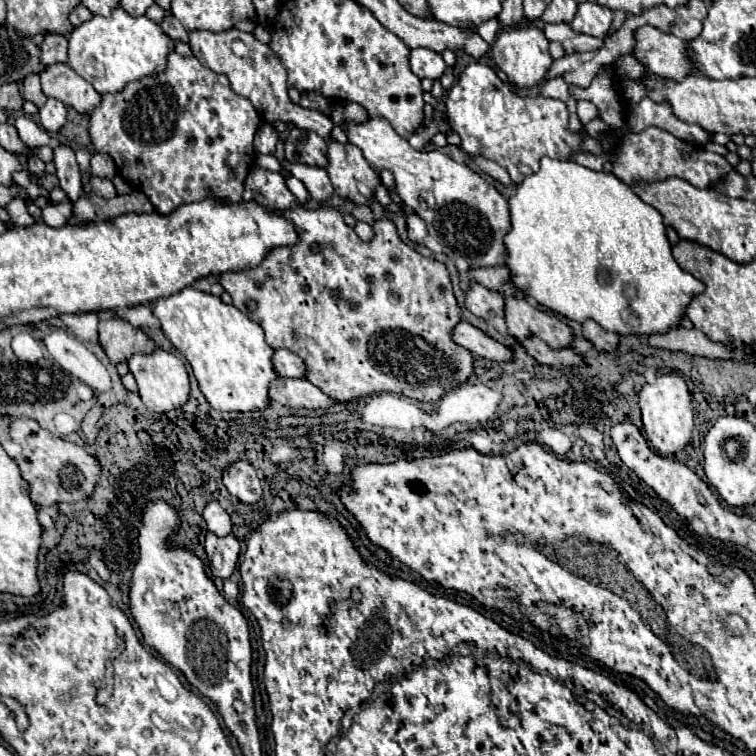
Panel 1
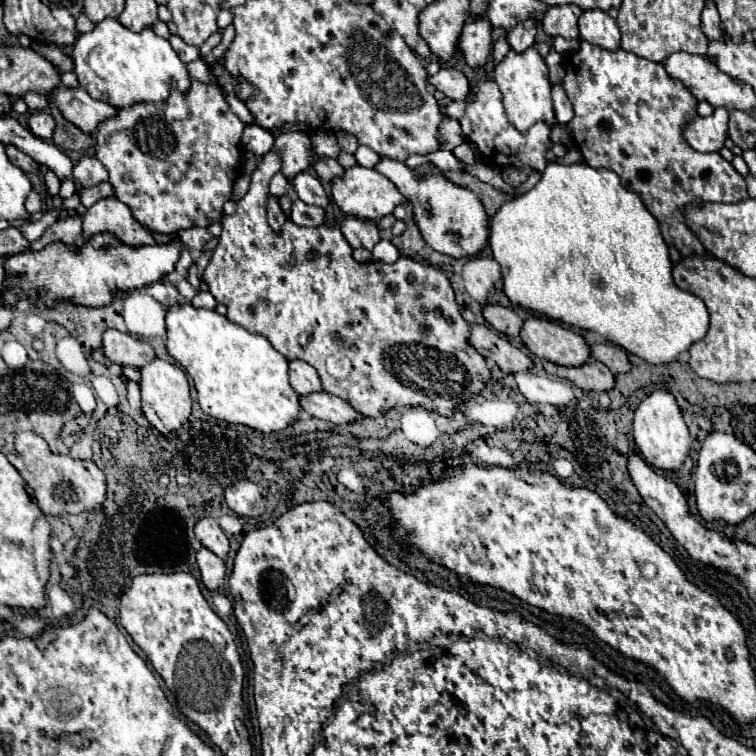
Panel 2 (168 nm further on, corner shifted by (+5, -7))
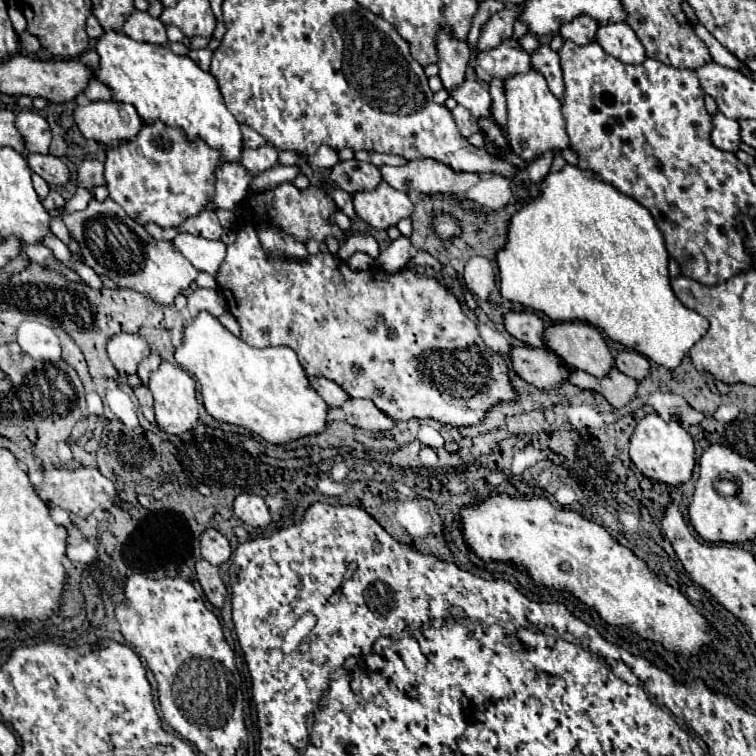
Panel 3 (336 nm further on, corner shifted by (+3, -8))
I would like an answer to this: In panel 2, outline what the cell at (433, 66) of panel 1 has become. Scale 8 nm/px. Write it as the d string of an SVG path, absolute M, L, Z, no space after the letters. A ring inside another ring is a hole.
M449 67L449 69L441 69L439 73L429 75L427 81L429 81L435 89L443 91L449 99L455 99L455 101L463 101L463 99L469 95L469 81L467 81L467 77L465 77L461 71L457 71L457 69L451 69L451 67Z

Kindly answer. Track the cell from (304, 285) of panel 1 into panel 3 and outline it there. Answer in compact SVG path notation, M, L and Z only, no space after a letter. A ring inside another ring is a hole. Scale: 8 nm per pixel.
M245 226L237 232L237 238L231 246L227 246L227 256L225 262L221 264L221 270L217 274L217 288L225 294L227 298L227 306L231 310L231 314L237 318L239 326L241 326L241 338L253 346L253 348L267 348L267 346L289 346L293 348L293 352L297 354L303 370L307 372L307 376L311 378L329 378L337 384L341 384L341 388L345 388L345 392L349 392L349 396L353 398L369 398L377 404L377 408L381 408L387 416L393 416L395 420L411 420L411 418L419 418L419 420L437 420L441 424L451 424L451 426L477 426L481 424L489 410L501 402L515 402L517 400L517 392L509 380L509 368L507 362L501 354L493 352L491 348L485 346L485 342L479 336L477 324L473 320L469 320L457 298L445 290L437 280L425 276L425 274L417 274L413 270L401 270L401 272L385 272L385 270L375 270L375 272L351 272L349 266L345 262L341 262L337 256L333 254L317 254L317 256L309 256L305 262L293 262L293 260L273 260L267 256L267 252L261 248L257 232L253 226Z

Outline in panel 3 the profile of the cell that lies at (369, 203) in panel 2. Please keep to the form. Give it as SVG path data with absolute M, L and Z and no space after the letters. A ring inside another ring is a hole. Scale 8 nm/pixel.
M384 180L373 192L353 194L353 204L357 216L375 230L397 226L399 220L409 218L413 212L413 202L409 196L391 188Z

